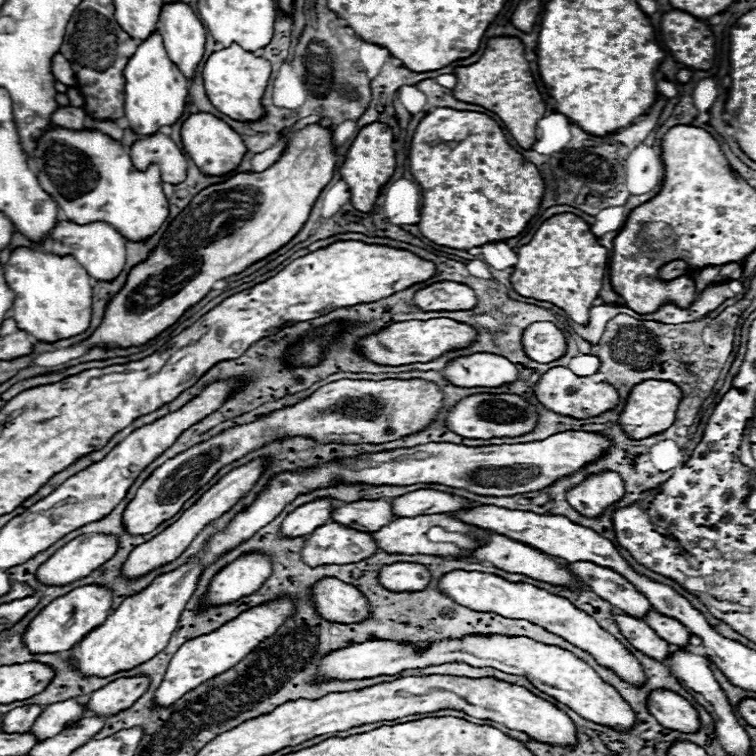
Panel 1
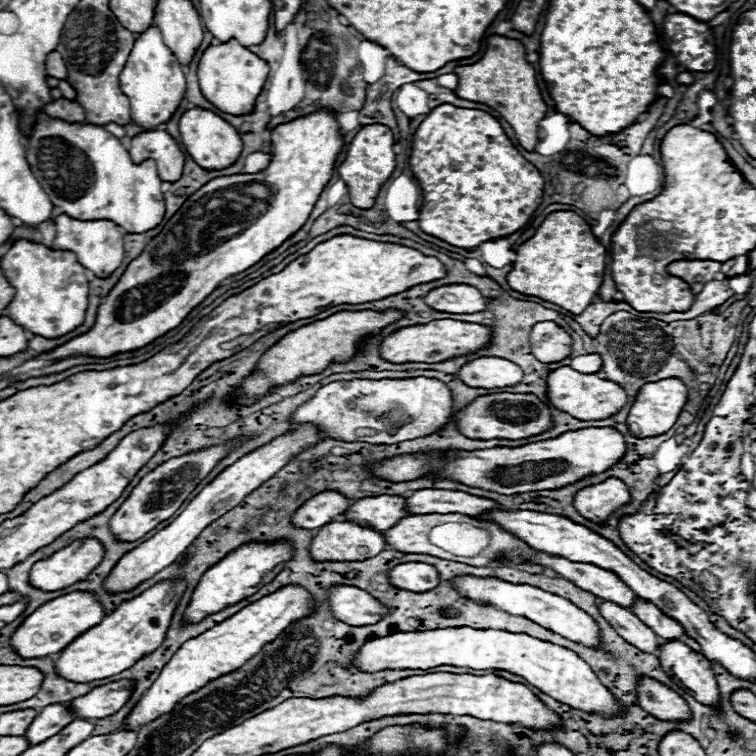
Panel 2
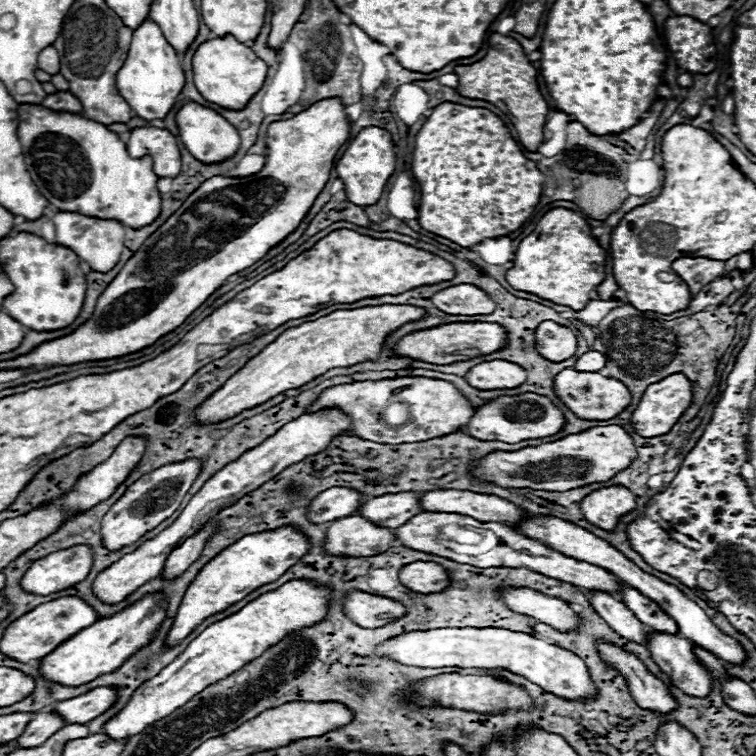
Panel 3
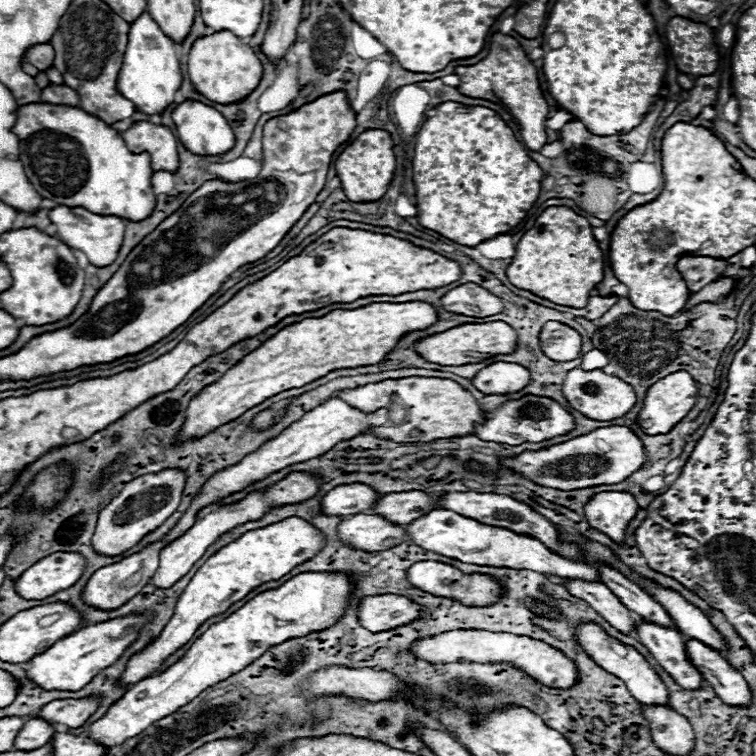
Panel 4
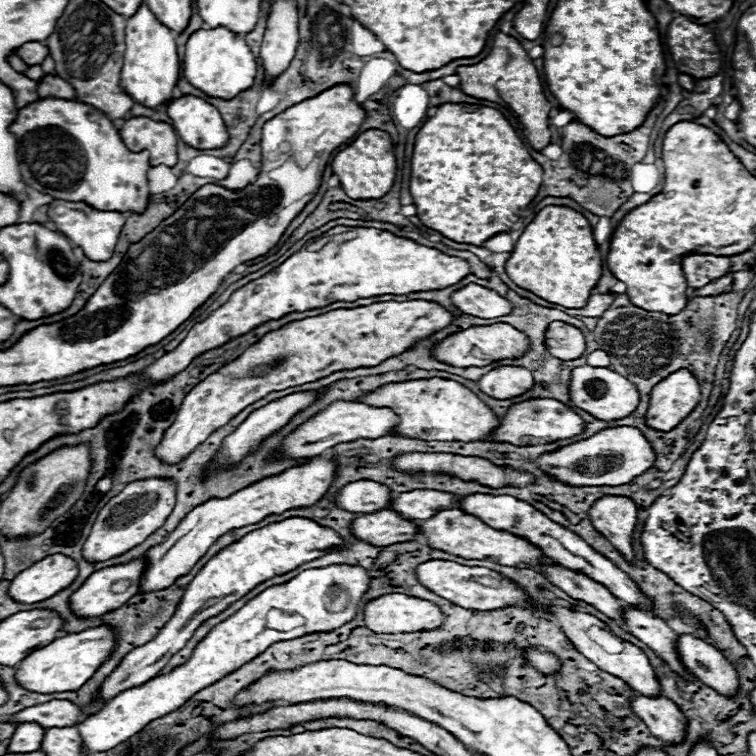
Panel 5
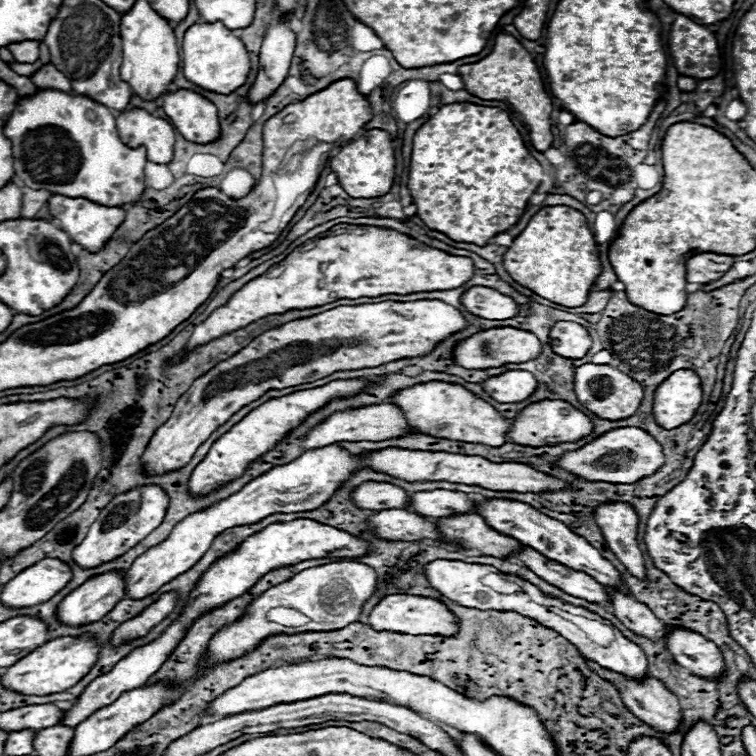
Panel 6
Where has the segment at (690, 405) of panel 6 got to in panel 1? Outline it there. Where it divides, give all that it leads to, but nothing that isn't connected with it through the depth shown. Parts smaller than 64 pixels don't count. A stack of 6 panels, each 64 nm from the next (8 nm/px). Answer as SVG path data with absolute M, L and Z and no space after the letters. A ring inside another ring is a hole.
M644 380L630 390L624 410L620 412L618 424L624 430L624 434L634 440L642 440L652 434L660 434L674 424L680 398L682 398L682 390L670 380Z

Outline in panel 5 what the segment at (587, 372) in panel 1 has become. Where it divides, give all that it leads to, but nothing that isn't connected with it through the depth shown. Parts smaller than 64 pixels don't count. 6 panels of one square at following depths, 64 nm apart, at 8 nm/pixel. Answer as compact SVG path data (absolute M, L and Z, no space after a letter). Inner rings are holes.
M594 350L594 352L590 352L588 356L588 366L598 366L598 368L606 368L608 364L610 364L610 356L604 352L604 350Z

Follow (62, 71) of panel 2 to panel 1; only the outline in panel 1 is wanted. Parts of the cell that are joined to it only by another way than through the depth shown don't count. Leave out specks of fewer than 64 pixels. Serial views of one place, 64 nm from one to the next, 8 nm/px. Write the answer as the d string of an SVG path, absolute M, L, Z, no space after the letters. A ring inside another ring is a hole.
M56 54L52 58L52 74L56 76L58 82L62 82L66 86L76 86L76 74L74 74L70 62L62 54Z

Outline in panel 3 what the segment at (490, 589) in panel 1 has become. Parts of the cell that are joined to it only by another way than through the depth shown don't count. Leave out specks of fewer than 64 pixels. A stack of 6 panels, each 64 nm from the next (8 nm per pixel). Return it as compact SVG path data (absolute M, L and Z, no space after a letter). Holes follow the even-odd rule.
M506 588L502 598L512 612L532 616L538 622L552 626L554 630L560 632L578 630L580 616L570 608L568 602L560 598L546 596L532 588Z

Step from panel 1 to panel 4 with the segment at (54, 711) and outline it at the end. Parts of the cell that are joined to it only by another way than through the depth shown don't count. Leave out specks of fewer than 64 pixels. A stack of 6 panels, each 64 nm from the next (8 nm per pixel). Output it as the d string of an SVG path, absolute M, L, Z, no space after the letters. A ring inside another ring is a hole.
M32 718L18 732L18 736L14 740L14 748L16 750L36 750L36 748L44 746L52 734L54 734L54 726L48 720Z

